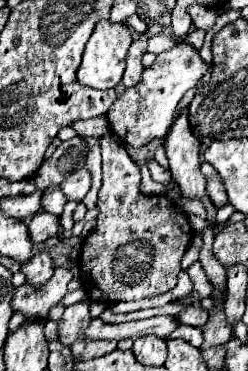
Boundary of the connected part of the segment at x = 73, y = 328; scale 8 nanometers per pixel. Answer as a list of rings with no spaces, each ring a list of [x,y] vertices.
[[[75,303],[71,307],[65,309],[63,317],[59,319],[59,341],[65,347],[71,347],[79,335],[83,335],[85,327],[91,323],[91,315],[89,315],[89,305],[87,303]]]

